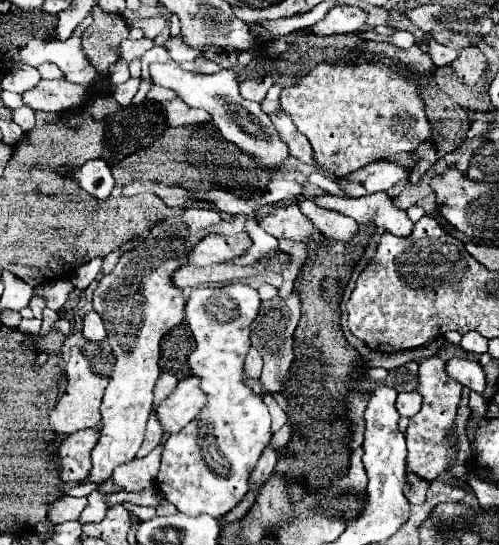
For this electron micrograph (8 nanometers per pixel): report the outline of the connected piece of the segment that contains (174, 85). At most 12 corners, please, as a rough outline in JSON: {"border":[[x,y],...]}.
{"border":[[152,63],[152,83],[206,109],[224,139],[262,165],[290,159],[260,103],[238,93],[238,71]]}

